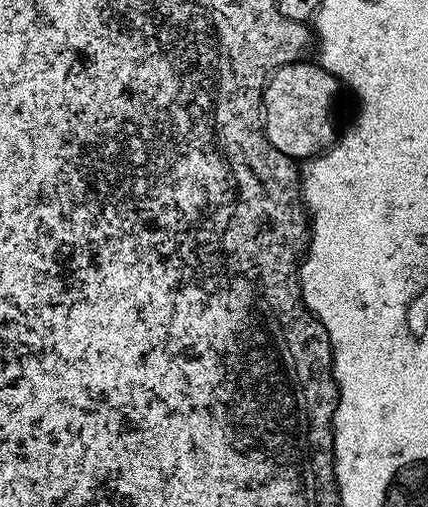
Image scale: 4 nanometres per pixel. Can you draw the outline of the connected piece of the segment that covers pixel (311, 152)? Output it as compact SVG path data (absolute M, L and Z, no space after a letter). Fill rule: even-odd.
M300 59L282 65L267 78L263 86L263 129L267 133L269 143L277 147L286 157L292 159L310 159L325 149L330 149L337 140L337 128L335 129L335 117L331 112L335 109L335 100L339 97L341 82L329 71L325 71L322 65L314 60Z

